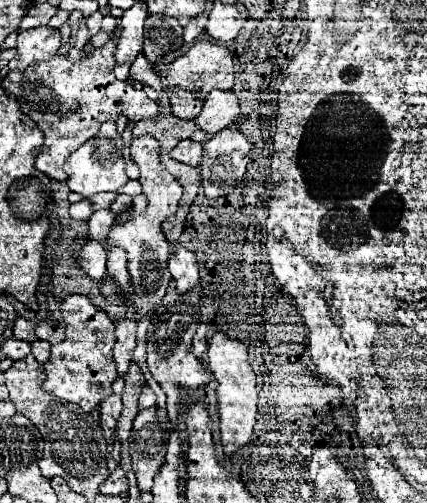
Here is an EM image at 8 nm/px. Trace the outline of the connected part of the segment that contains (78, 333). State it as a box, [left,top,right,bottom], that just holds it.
[43,295,117,411]

